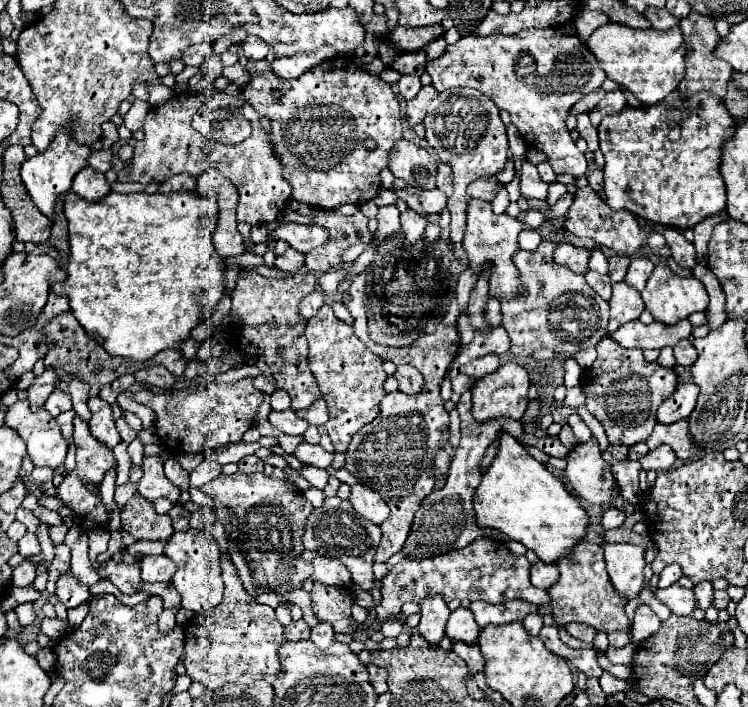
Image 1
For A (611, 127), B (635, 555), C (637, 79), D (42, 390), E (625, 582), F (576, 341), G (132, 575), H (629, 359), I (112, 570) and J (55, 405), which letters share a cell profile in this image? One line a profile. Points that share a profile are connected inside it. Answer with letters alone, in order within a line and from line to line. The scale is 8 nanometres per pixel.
A
B E
C
D
F
G I
H
J

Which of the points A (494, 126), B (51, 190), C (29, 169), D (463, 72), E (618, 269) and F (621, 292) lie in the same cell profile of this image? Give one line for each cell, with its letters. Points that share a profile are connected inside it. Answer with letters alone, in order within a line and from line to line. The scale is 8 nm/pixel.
A
B C
D
E
F

